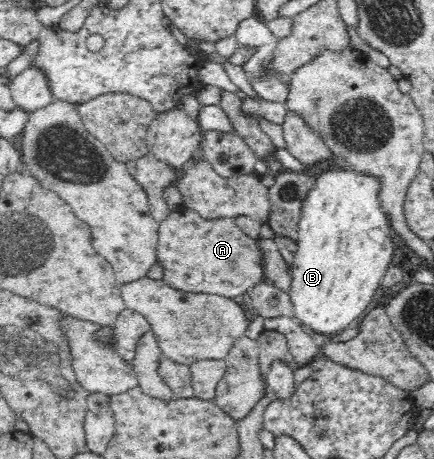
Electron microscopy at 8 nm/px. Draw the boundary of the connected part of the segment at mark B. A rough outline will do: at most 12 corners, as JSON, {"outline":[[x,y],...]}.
{"outline":[[332,164],[302,207],[288,292],[333,337],[393,259],[372,175]]}

